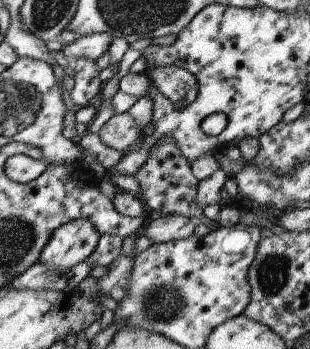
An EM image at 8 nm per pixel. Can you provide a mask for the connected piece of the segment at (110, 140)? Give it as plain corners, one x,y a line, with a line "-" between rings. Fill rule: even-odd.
116,113
109,118
97,132
99,139
114,150
124,150
130,147
141,134
140,129
129,113

